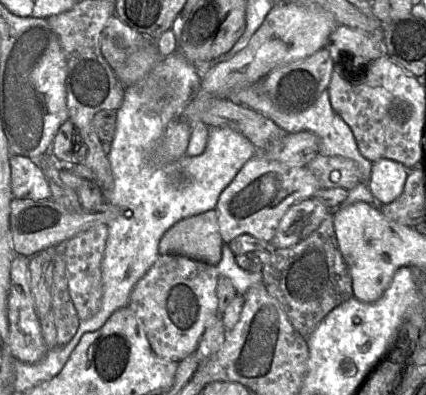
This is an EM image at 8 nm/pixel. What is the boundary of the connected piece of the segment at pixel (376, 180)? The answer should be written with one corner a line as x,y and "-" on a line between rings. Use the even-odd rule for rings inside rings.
390,159
373,162
368,187
375,199
387,204
398,198
403,192
409,169

